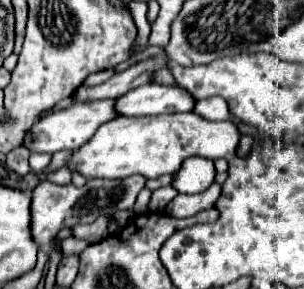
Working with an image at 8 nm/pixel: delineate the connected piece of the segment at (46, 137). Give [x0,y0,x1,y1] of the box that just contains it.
[22,100,116,152]

